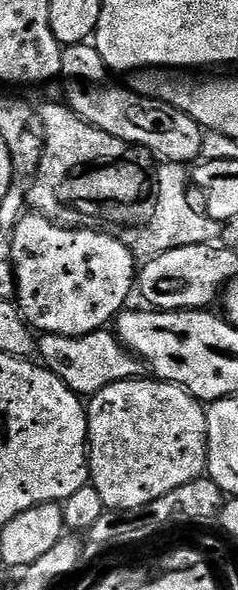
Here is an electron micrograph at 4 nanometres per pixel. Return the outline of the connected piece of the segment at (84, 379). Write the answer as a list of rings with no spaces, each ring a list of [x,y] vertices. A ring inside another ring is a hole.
[[[107,328],[96,329],[81,337],[63,337],[45,333],[38,341],[38,357],[45,369],[58,375],[62,383],[66,383],[84,399],[90,399],[115,381],[140,379],[146,373],[144,362],[125,347],[115,332]]]

